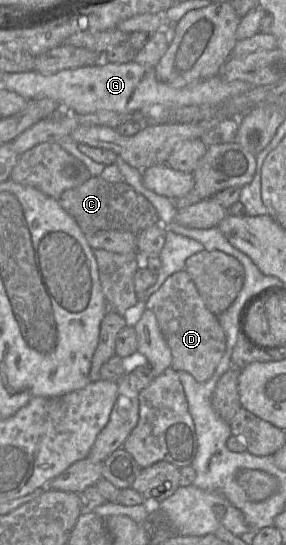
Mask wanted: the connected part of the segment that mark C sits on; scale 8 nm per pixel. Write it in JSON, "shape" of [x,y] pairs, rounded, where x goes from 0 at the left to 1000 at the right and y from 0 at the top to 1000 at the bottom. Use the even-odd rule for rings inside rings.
{"shape":[[[322,323],[290,338],[227,349],[203,371],[273,409],[297,433],[318,433],[357,422],[444,424],[476,431],[559,409],[545,383],[507,360],[437,334],[378,334],[350,323]]]}

